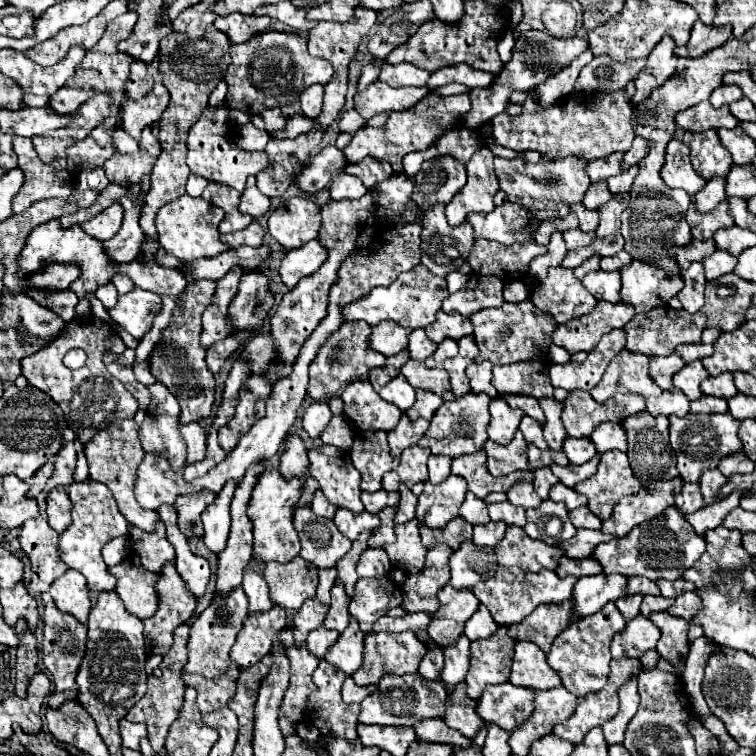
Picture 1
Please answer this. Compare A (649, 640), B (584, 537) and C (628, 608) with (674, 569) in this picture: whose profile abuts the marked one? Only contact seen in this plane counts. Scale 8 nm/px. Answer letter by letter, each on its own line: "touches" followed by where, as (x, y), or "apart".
A: apart
B: touches (602, 542)
C: apart

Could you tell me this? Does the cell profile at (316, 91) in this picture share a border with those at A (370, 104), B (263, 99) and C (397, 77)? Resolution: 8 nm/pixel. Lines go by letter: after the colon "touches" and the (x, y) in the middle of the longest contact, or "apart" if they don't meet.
A: apart
B: touches (309, 86)
C: apart

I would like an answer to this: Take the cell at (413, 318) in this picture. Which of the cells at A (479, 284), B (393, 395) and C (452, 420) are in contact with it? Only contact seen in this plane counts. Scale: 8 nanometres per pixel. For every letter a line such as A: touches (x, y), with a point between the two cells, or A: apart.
A: touches (442, 301)
B: apart
C: apart

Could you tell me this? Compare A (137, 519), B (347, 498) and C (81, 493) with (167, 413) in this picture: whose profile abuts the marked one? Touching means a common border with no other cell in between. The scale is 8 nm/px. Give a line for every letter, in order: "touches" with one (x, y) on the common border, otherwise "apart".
A: touches (139, 440)
B: apart
C: apart

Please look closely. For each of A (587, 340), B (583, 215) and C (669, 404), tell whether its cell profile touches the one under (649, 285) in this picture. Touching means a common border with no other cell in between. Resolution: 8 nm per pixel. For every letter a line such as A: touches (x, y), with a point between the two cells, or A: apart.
A: touches (629, 304)
B: apart
C: apart

